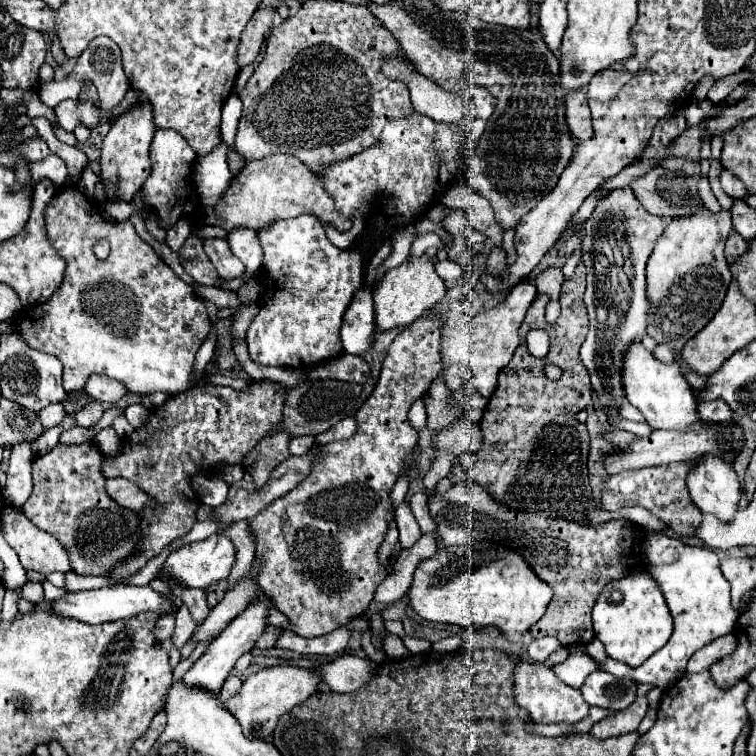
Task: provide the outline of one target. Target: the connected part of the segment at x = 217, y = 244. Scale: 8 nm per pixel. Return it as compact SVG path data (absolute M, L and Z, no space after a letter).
M203 239L203 249L223 279L235 279L245 271L245 265L233 257L225 239Z

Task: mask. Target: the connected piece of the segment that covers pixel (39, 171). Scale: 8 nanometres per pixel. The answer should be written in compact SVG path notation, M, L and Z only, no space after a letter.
M53 153L47 159L39 161L39 163L31 163L29 169L31 169L33 183L41 181L43 177L51 179L57 185L63 185L67 181L67 165L65 165L65 161L61 157L53 155Z

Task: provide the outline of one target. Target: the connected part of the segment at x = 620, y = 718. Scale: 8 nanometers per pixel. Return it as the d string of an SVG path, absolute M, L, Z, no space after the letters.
M639 697L635 703L631 703L625 711L619 711L603 721L595 723L589 731L589 735L595 735L595 739L607 739L607 737L615 737L615 735L625 735L631 731L637 731L641 719L647 713L647 701L645 697Z

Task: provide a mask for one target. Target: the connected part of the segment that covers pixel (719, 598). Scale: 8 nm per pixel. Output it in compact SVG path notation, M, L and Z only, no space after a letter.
M645 531L645 539L641 541L641 547L645 553L647 571L659 583L665 601L671 609L675 629L669 643L661 651L649 657L641 667L637 669L629 667L629 677L635 679L637 683L653 683L659 689L665 689L669 687L669 683L681 679L689 657L697 649L735 629L739 613L733 611L731 607L729 581L721 575L719 557L713 549L691 547L679 539L671 539L655 531Z

